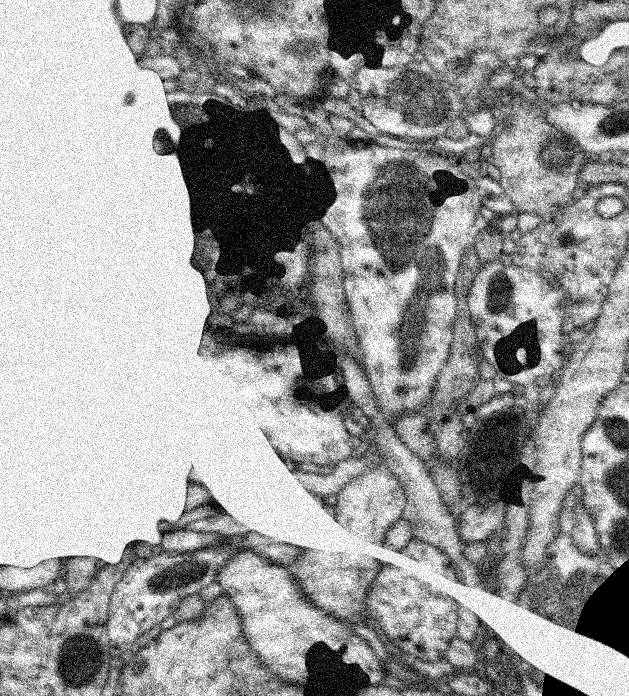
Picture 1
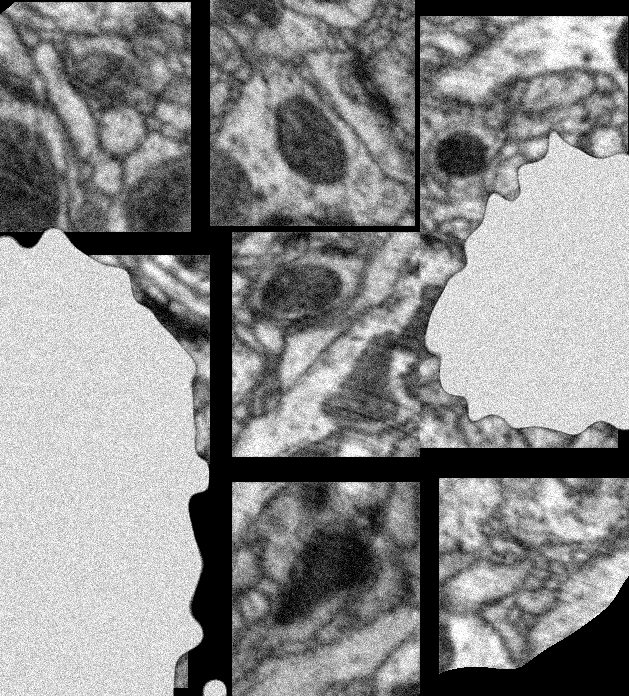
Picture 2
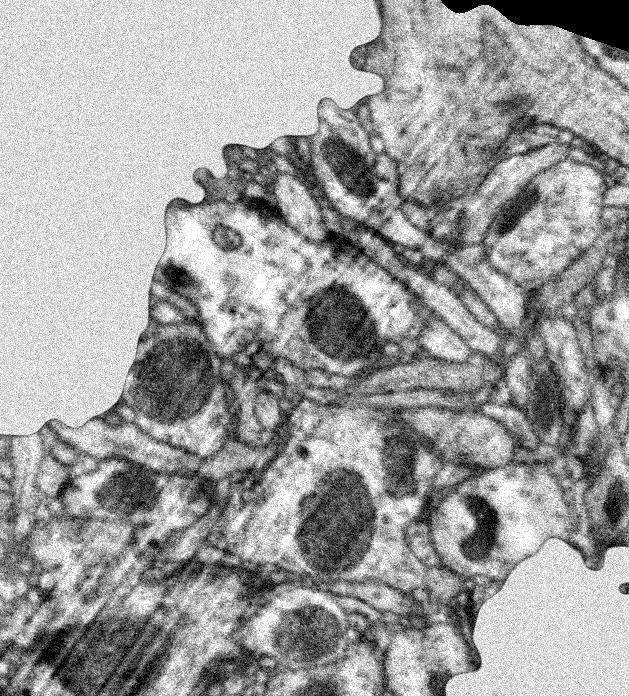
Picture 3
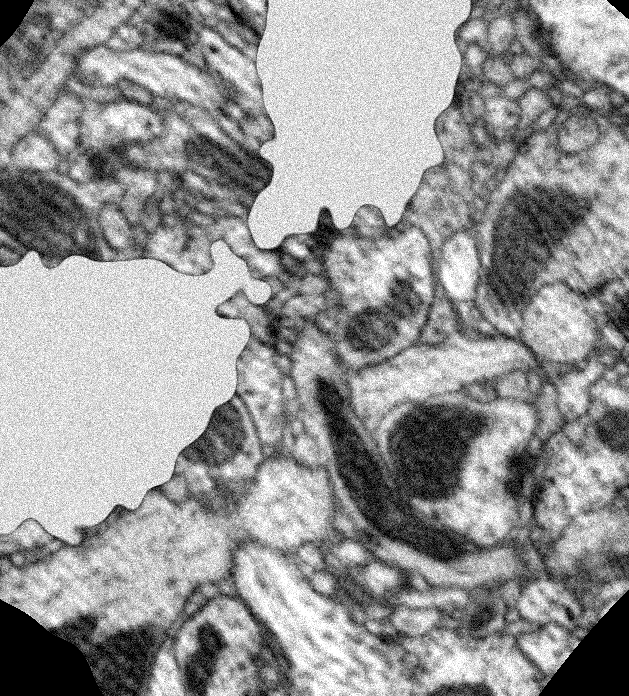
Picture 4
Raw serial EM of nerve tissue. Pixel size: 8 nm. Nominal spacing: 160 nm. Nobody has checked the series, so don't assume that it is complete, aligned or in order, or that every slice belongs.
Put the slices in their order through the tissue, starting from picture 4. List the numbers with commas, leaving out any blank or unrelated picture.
4, 3, 1, 2

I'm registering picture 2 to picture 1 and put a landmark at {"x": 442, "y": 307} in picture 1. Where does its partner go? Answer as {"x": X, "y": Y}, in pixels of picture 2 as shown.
{"x": 402, "y": 392}

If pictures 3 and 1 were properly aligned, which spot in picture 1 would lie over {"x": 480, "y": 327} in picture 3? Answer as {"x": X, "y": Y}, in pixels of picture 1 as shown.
{"x": 415, "y": 485}

